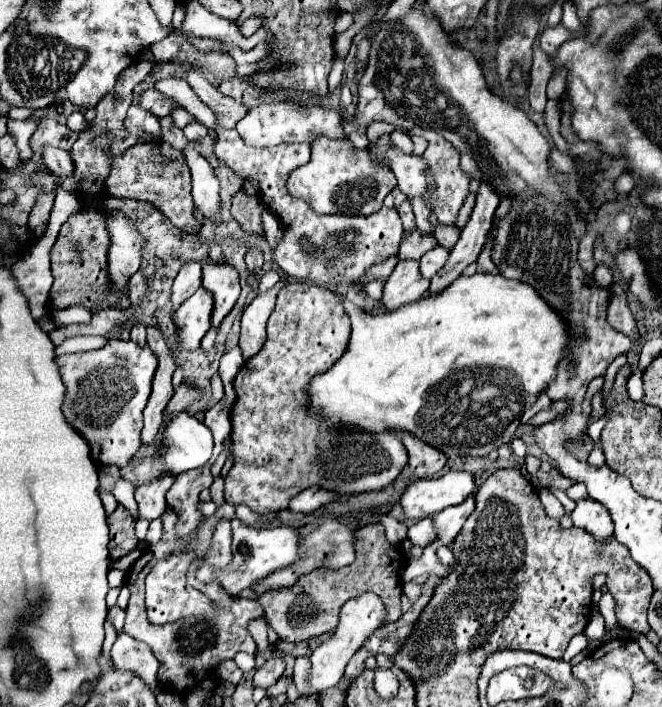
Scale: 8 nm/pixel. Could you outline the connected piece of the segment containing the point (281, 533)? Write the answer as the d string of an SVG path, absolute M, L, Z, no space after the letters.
M234 519L234 541L232 541L232 561L224 569L214 569L206 559L200 561L198 571L200 571L200 581L210 583L216 581L220 583L228 595L236 597L240 591L246 587L252 587L258 579L266 577L268 573L286 567L298 559L298 543L300 537L296 535L296 529L292 527L274 527L274 529L254 529L248 525L242 525L238 519Z

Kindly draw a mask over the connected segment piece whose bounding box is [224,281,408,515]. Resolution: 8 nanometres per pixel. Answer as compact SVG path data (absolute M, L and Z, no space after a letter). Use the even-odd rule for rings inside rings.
M300 281L282 287L276 307L268 319L268 339L258 355L248 359L236 379L236 401L230 413L232 421L232 453L234 467L226 475L226 501L232 505L248 505L252 511L266 515L288 509L288 503L300 491L318 485L338 493L380 491L390 485L406 467L408 453L402 441L392 433L366 431L330 431L326 421L306 411L306 385L318 373L328 371L338 355L346 351L350 339L350 319L340 297L320 285Z

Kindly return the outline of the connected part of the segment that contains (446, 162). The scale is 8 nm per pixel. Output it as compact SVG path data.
M414 127L414 129L410 129L408 135L422 135L422 137L428 141L428 149L424 151L422 159L426 159L428 169L432 171L434 189L428 191L428 193L424 195L426 205L434 211L438 223L454 225L459 209L461 209L464 199L466 199L469 193L470 183L470 177L468 177L466 173L462 173L462 169L460 169L460 155L458 155L458 149L452 147L446 139L442 139L442 135L438 135L436 131L430 131L430 129L424 129L424 127Z

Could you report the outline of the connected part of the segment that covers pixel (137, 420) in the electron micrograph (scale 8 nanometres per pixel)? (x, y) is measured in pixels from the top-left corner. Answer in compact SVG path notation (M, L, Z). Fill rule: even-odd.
M108 339L98 351L60 355L56 363L66 385L62 413L68 423L90 443L96 463L114 465L118 469L126 467L142 443L142 411L150 397L150 381L158 367L156 355L148 345L140 347L134 341Z

